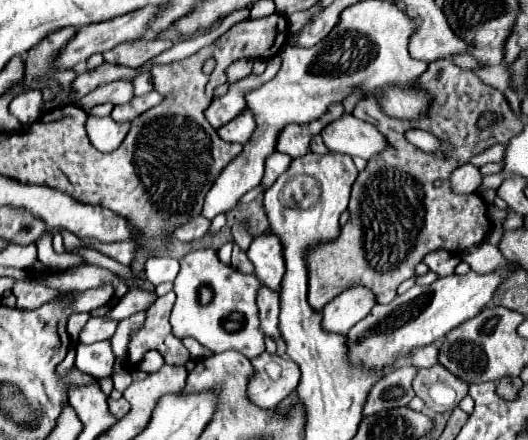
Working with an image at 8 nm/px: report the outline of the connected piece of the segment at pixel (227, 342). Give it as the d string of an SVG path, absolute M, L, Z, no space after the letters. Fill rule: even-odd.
M211 247L191 251L181 259L181 271L175 279L177 301L171 313L171 327L177 337L193 337L213 353L223 351L239 351L247 359L257 357L265 351L263 331L259 329L259 309L255 303L259 289L259 279L255 275L243 275L237 269L221 263L217 251ZM211 287L213 301L209 305L201 305L199 289Z

